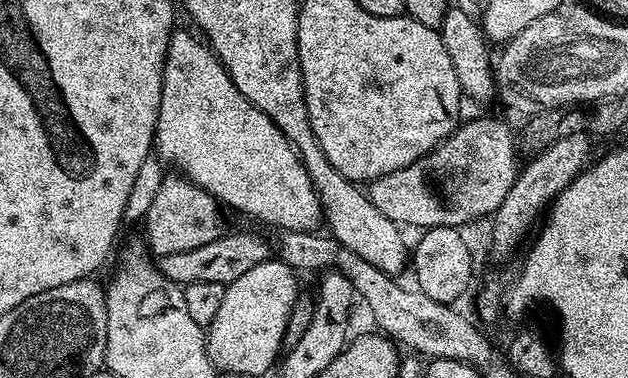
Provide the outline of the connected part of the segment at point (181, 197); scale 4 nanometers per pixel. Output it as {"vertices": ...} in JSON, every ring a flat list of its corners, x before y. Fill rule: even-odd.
{"vertices":[[181,175,166,176,163,187,159,187,159,192,151,203,151,211,147,211,143,218,143,240,148,252,160,259,175,255,175,251,195,251,195,247,203,247,203,243,219,239,226,228,221,212,223,209,219,202,207,190,200,189,194,181]]}

